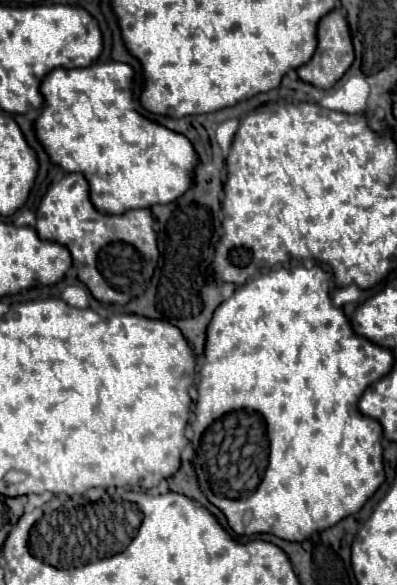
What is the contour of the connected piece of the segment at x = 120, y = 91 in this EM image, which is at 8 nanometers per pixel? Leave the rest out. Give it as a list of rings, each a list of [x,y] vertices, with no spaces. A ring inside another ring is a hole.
[[[123,62],[91,64],[87,68],[57,68],[41,84],[45,96],[45,110],[35,122],[37,138],[45,146],[53,162],[67,172],[83,172],[91,186],[91,202],[105,214],[123,214],[131,208],[151,208],[155,204],[169,204],[193,186],[193,170],[199,166],[199,156],[191,140],[173,132],[133,108],[133,68]]]

